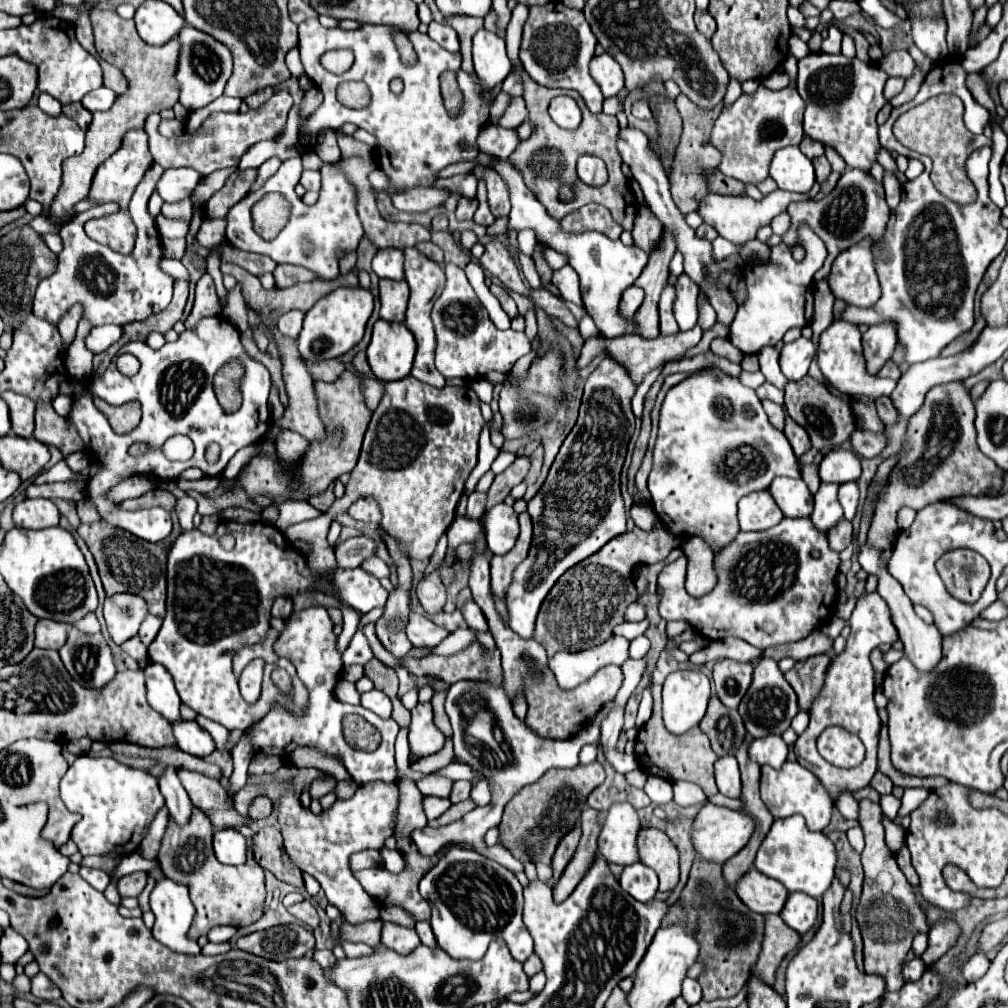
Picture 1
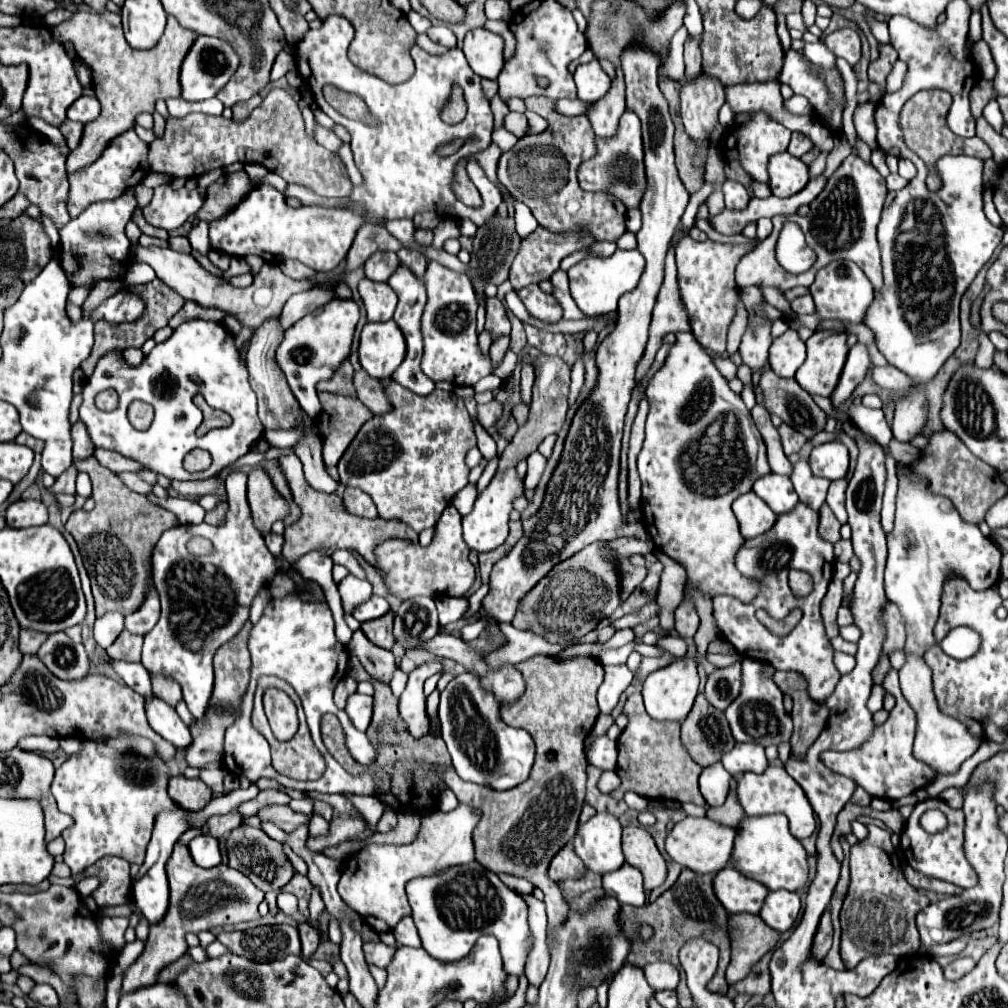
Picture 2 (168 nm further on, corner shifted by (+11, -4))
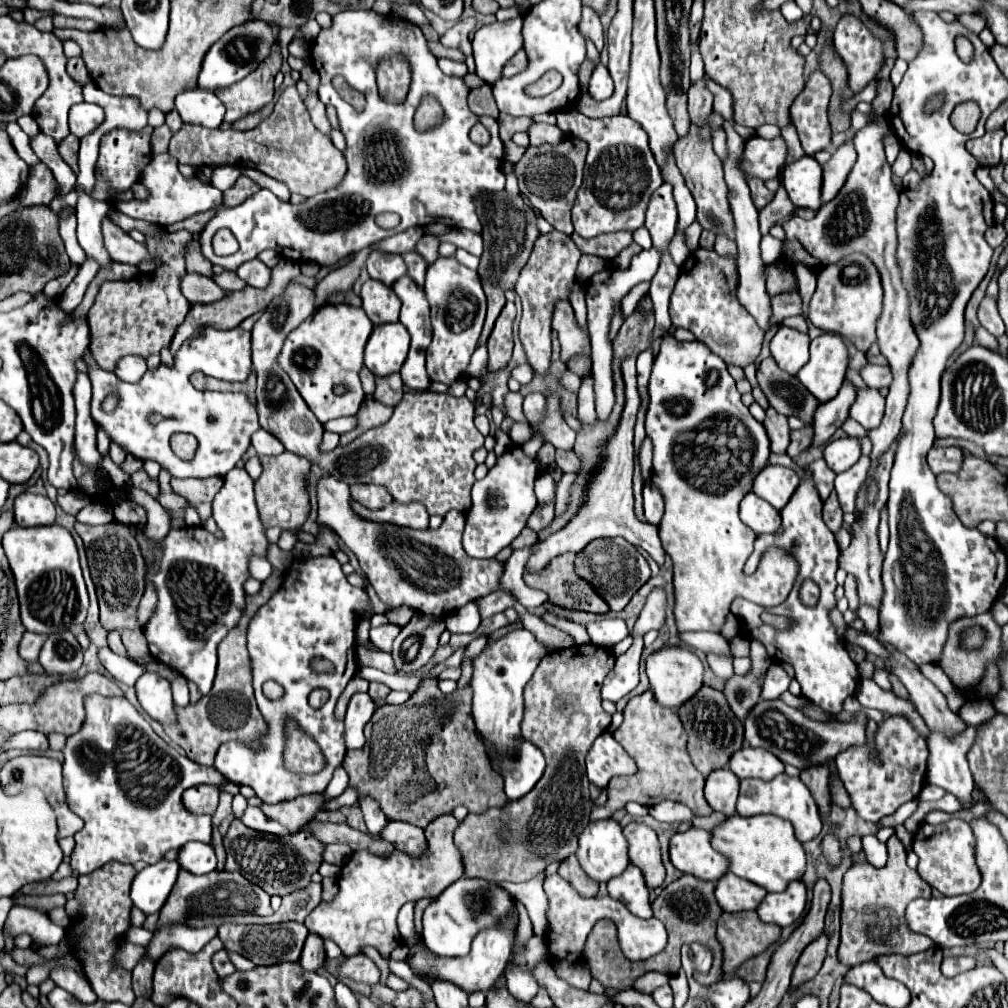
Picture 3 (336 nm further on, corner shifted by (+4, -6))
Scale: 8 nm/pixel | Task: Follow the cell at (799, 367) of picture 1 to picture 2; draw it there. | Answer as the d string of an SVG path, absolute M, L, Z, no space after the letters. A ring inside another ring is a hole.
M786 330L770 346L770 368L782 378L794 378L806 360L806 346L794 330Z

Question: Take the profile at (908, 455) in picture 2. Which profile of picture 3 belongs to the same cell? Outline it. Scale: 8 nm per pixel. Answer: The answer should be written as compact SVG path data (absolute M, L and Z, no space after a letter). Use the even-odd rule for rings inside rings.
M931 448L927 454L929 466L935 474L943 472L959 472L963 464L963 450L961 448Z

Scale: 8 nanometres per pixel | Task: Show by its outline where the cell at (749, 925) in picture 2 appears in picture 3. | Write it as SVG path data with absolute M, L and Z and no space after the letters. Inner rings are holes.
M723 912L717 924L717 940L723 946L723 972L733 974L737 966L773 944L779 934L781 928L761 922L757 912Z

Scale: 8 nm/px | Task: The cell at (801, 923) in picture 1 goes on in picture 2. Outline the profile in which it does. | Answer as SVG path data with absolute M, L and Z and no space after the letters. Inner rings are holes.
M788 890L770 892L760 910L762 920L778 932L790 930L798 914L800 914L800 898L796 892L788 892Z

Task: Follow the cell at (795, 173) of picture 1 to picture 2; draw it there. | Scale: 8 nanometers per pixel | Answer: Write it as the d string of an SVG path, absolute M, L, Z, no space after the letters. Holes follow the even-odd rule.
M780 152L770 158L768 174L770 190L778 198L788 198L800 192L808 182L808 166L802 160L792 158L788 152Z

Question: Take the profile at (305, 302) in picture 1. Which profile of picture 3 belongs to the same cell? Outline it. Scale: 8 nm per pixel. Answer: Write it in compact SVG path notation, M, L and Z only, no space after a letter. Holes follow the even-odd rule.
M191 240L185 246L185 264L187 264L187 272L197 272L197 274L205 274L211 276L211 262L207 258L203 258L203 254L199 252L199 242Z

